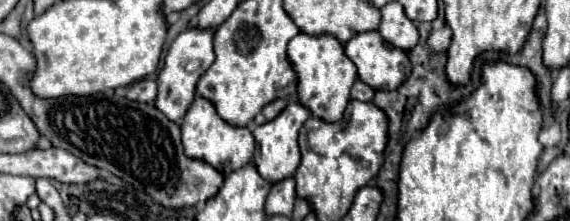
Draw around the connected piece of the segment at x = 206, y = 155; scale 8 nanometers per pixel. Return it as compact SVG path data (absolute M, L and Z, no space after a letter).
M197 96L193 100L193 104L189 106L183 124L181 124L181 138L183 138L183 148L185 154L193 160L203 160L207 164L211 164L215 170L219 170L221 174L231 174L231 170L239 170L239 166L245 166L247 162L251 162L253 158L253 150L255 150L255 140L249 128L235 128L231 124L227 124L225 120L221 120L215 112L215 106Z

